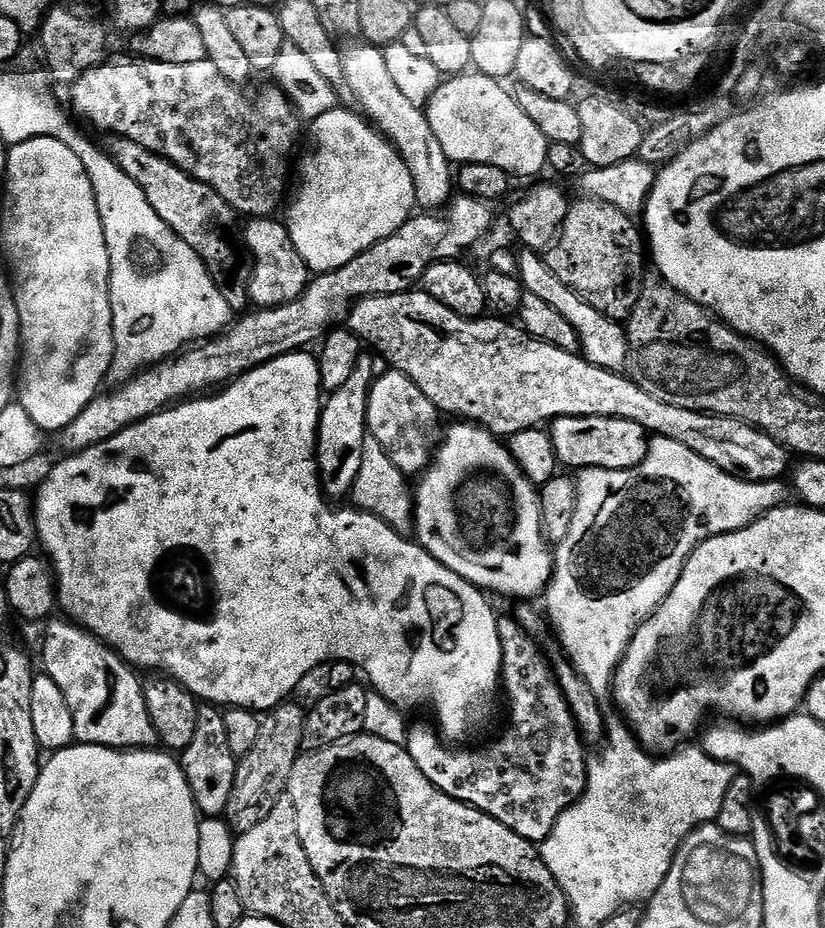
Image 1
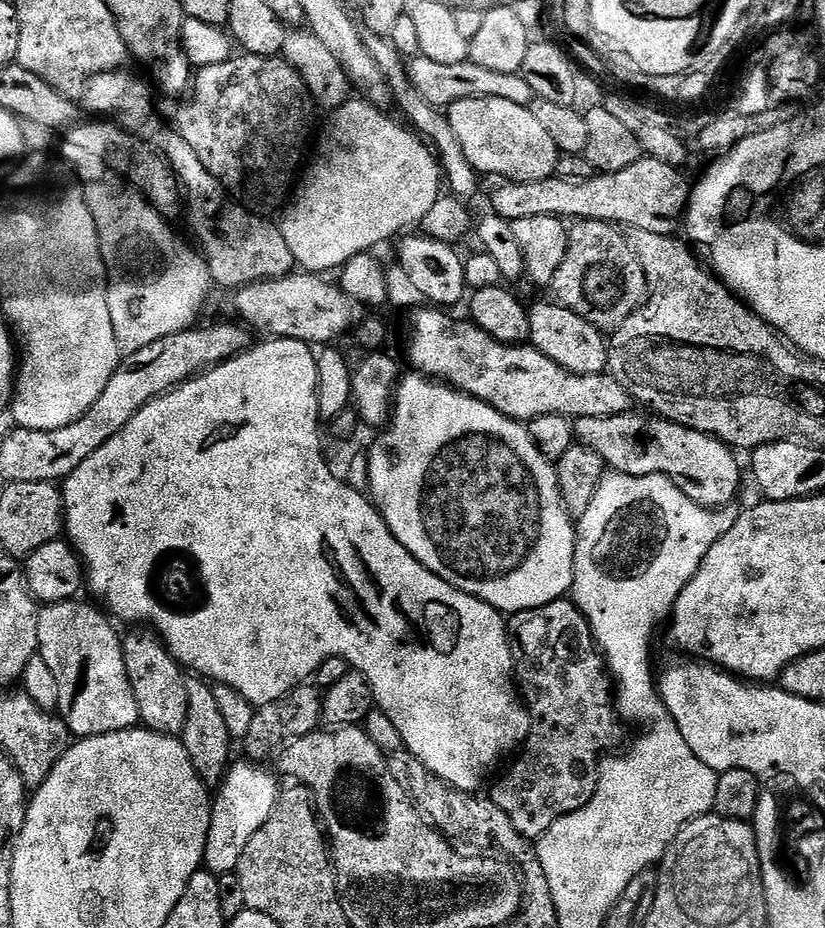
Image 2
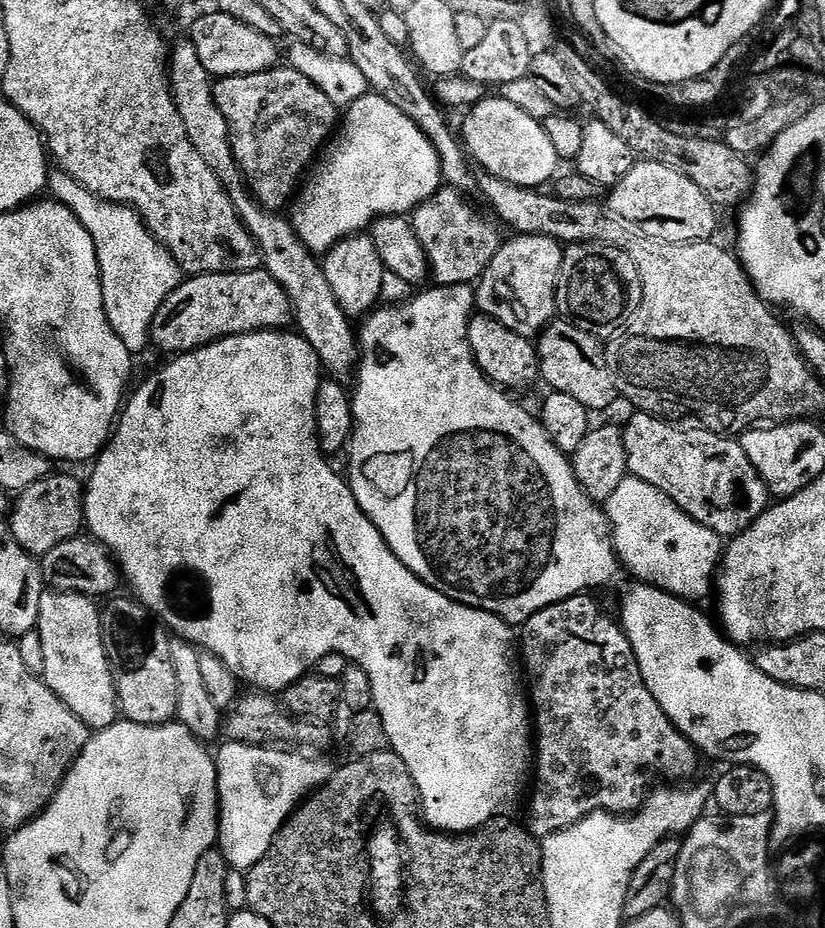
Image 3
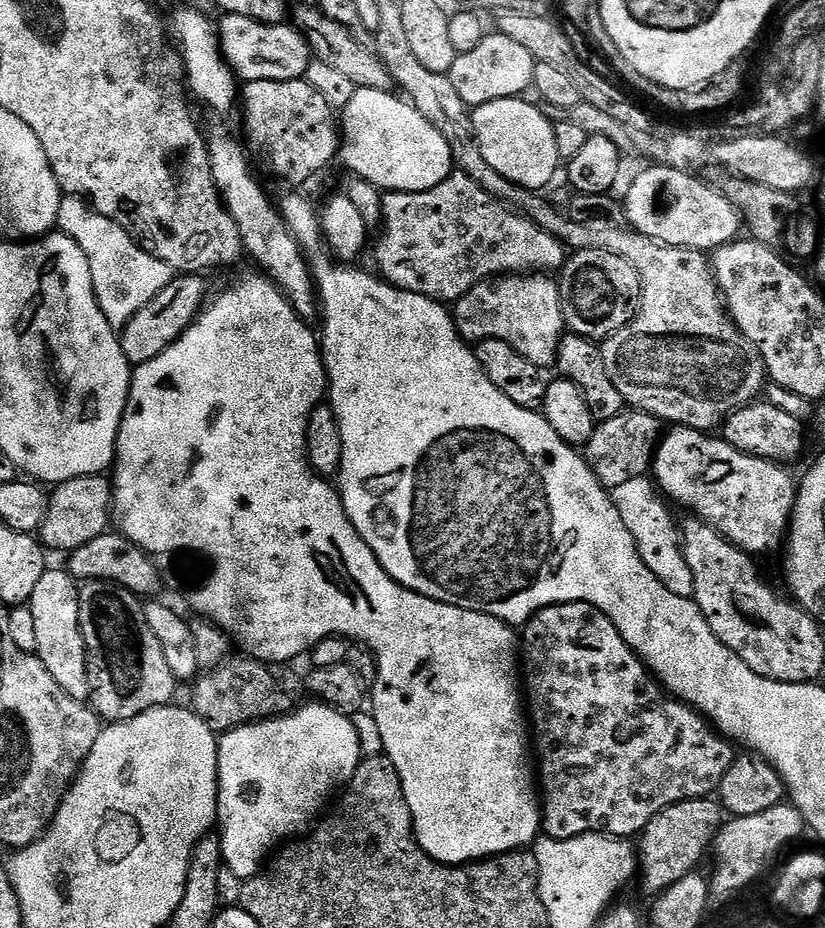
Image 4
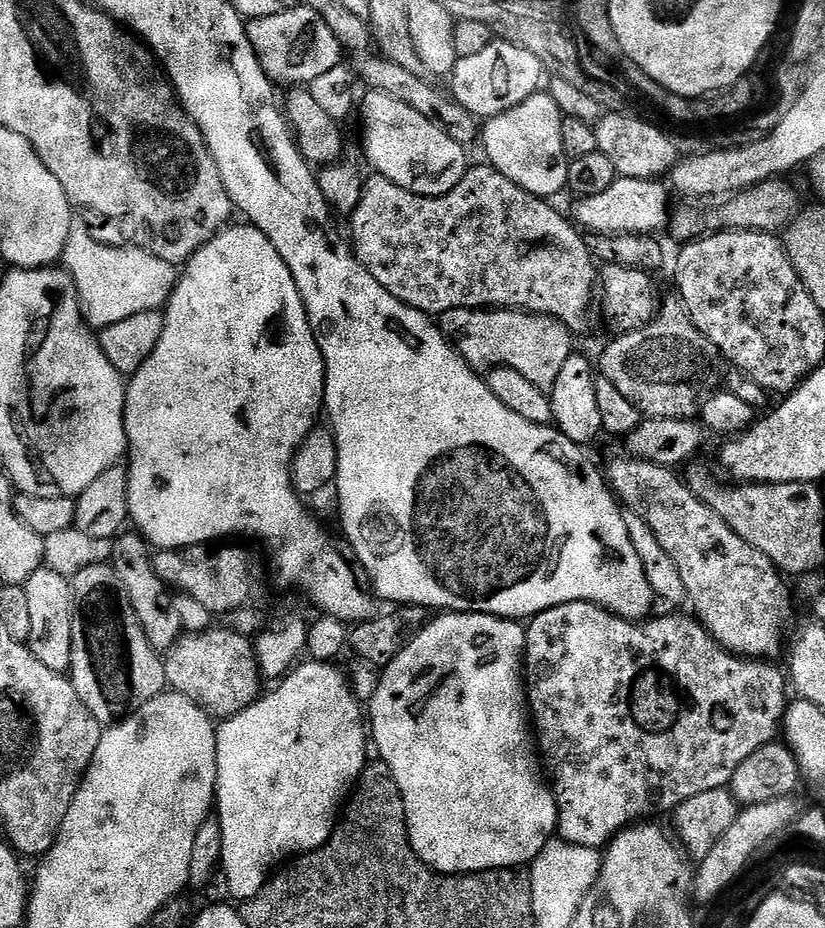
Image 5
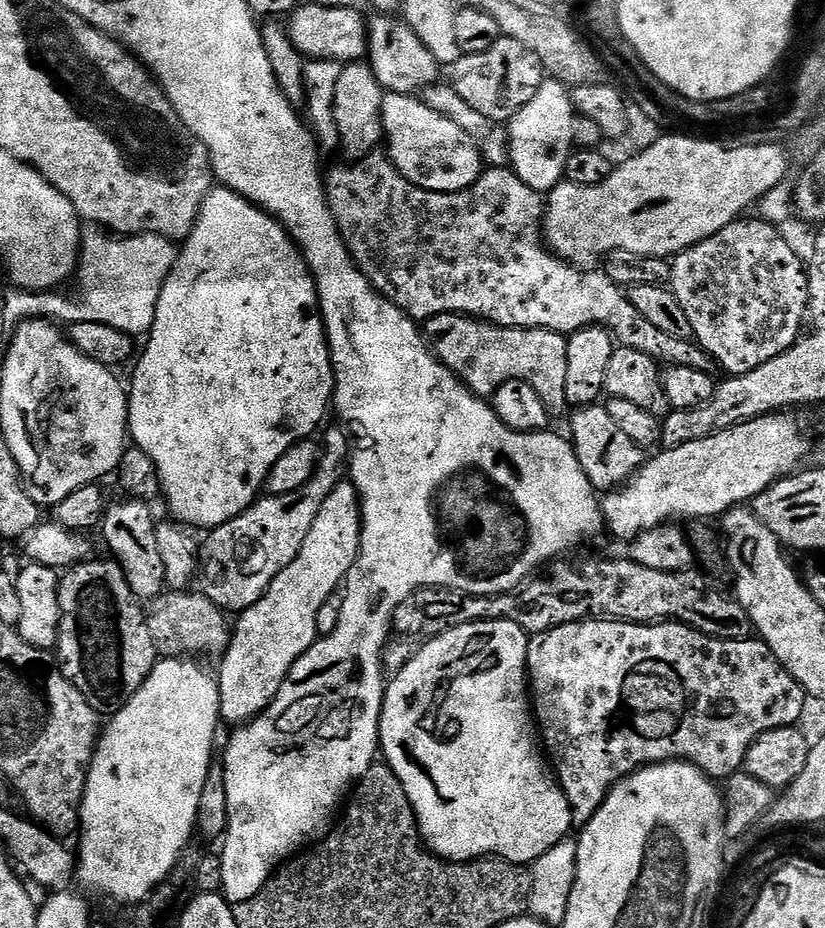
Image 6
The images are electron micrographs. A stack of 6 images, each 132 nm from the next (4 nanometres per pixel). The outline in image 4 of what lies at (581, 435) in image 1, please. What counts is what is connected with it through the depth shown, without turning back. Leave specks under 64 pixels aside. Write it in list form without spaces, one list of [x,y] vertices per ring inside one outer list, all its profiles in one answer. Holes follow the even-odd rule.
[[[679,426],[668,431],[663,433],[660,443],[656,446],[656,458],[651,467],[659,491],[669,501],[677,500],[682,507],[689,508],[692,511],[689,513],[695,519],[705,520],[718,535],[743,552],[757,554],[756,552],[768,552],[771,548],[779,549],[785,543],[792,523],[792,511],[796,505],[798,491],[797,481],[792,481],[789,469],[771,460],[739,452],[716,434]]]

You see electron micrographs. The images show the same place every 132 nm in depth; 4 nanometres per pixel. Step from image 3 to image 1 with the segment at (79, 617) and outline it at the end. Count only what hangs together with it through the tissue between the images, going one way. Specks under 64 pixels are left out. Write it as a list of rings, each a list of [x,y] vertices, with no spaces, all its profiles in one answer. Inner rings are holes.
[[[67,618],[56,619],[47,621],[48,629],[44,632],[43,671],[58,682],[58,690],[62,690],[70,706],[76,740],[103,748],[155,749],[158,741],[154,722],[150,722],[150,714],[146,710],[144,684],[136,677],[139,675],[132,665],[87,628]]]

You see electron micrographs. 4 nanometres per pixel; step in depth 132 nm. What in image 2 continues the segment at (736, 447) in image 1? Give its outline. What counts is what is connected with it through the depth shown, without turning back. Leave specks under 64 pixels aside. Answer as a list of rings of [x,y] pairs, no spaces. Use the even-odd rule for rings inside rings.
[[[296,270],[291,276],[283,276],[277,280],[259,280],[253,284],[247,284],[245,288],[237,288],[233,295],[236,297],[232,300],[232,308],[236,311],[235,319],[257,333],[265,332],[263,335],[268,338],[301,340],[309,346],[331,345],[339,336],[346,335],[348,331],[349,335],[359,325],[362,319],[362,308],[354,298],[350,298],[340,289],[339,283],[332,281],[331,284],[328,280],[331,279],[320,274]],[[423,306],[408,320],[408,360],[419,375],[441,381],[457,392],[478,398],[494,410],[506,414],[512,420],[527,422],[542,418],[542,414],[558,414],[581,420],[603,416],[623,416],[633,407],[631,394],[610,374],[579,376],[546,358],[531,343],[503,344],[486,334],[467,319],[455,320],[452,314],[436,306]]]

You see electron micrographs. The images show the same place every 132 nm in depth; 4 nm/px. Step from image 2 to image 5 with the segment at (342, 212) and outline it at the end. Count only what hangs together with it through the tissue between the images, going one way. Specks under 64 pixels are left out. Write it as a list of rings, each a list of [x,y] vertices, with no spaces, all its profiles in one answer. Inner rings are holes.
[[[379,90],[363,97],[364,152],[381,176],[390,178],[392,184],[402,186],[414,194],[441,196],[458,182],[470,167],[465,145],[453,133],[443,129],[434,120],[426,119],[418,110],[406,106],[398,98]]]

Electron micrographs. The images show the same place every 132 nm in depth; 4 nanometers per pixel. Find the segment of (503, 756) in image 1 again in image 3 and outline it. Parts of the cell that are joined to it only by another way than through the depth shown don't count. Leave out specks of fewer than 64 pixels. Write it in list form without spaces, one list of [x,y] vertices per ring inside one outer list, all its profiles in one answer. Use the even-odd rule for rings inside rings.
[[[588,594],[571,596],[568,600],[563,600],[557,604],[546,606],[542,610],[538,610],[538,614],[534,614],[523,624],[521,632],[524,633],[521,636],[519,633],[518,636],[518,652],[522,657],[522,668],[523,671],[524,668],[528,671],[528,680],[532,683],[530,708],[534,713],[535,736],[534,779],[530,784],[532,797],[528,800],[528,821],[526,821],[526,827],[537,838],[543,838],[555,832],[566,830],[570,826],[577,824],[582,818],[589,816],[591,812],[599,812],[601,810],[617,814],[636,812],[644,804],[650,789],[653,787],[652,779],[660,780],[656,782],[691,781],[688,779],[699,770],[700,760],[702,761],[701,753],[697,752],[694,745],[677,730],[674,722],[670,722],[670,718],[666,718],[662,706],[658,706],[658,702],[654,702],[654,694],[650,694],[650,690],[638,670],[636,659],[632,653],[632,647],[628,641],[628,635],[624,632],[623,627],[613,617],[612,621],[590,597],[591,595]]]

